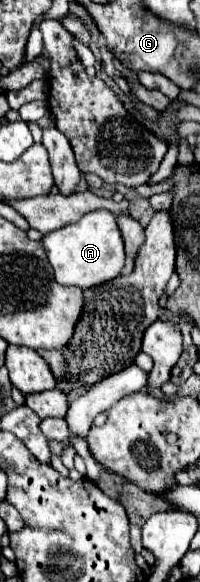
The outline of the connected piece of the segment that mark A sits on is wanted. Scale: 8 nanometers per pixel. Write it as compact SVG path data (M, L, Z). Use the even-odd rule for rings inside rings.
M108 210L84 214L78 222L54 230L42 238L46 256L56 272L56 282L62 286L92 288L116 278L124 266L124 244L116 224L116 216Z

